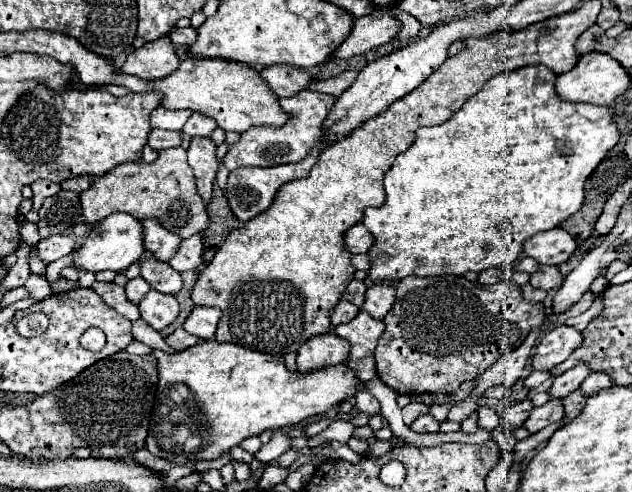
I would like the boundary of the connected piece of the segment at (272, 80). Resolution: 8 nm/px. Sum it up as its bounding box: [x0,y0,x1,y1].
[261,66,313,98]

